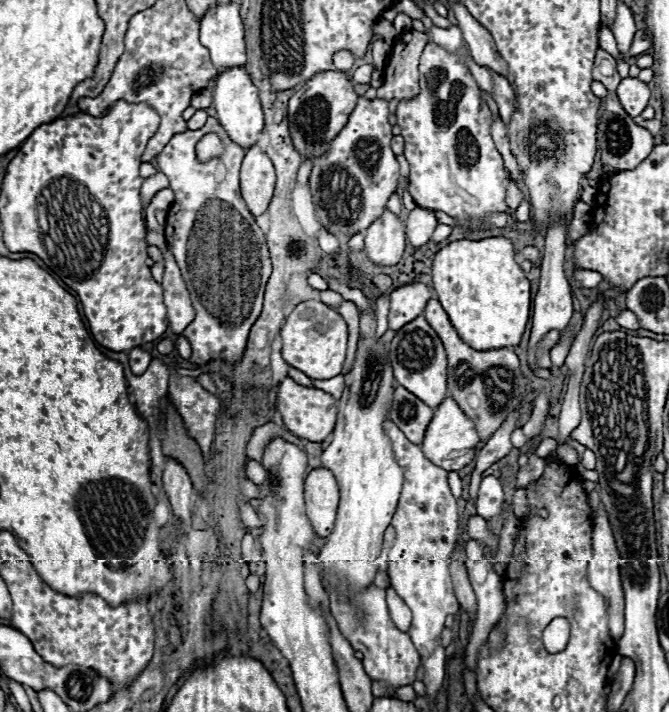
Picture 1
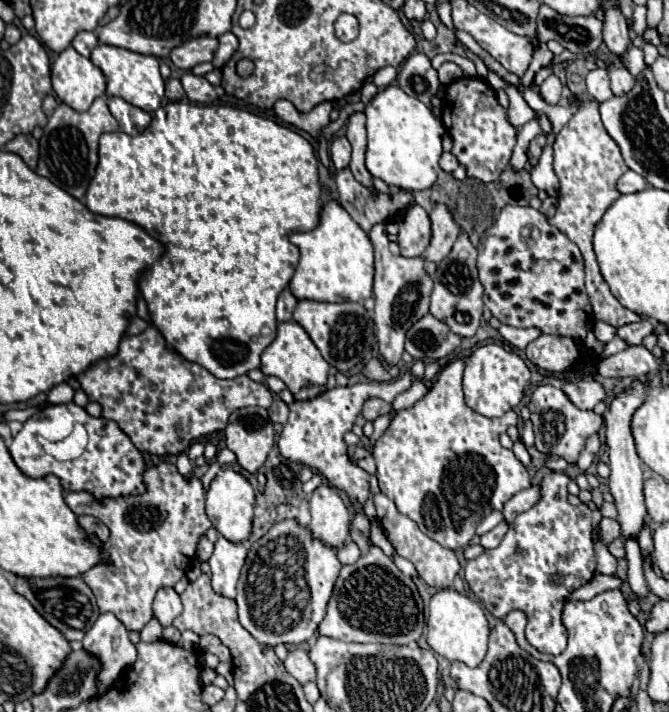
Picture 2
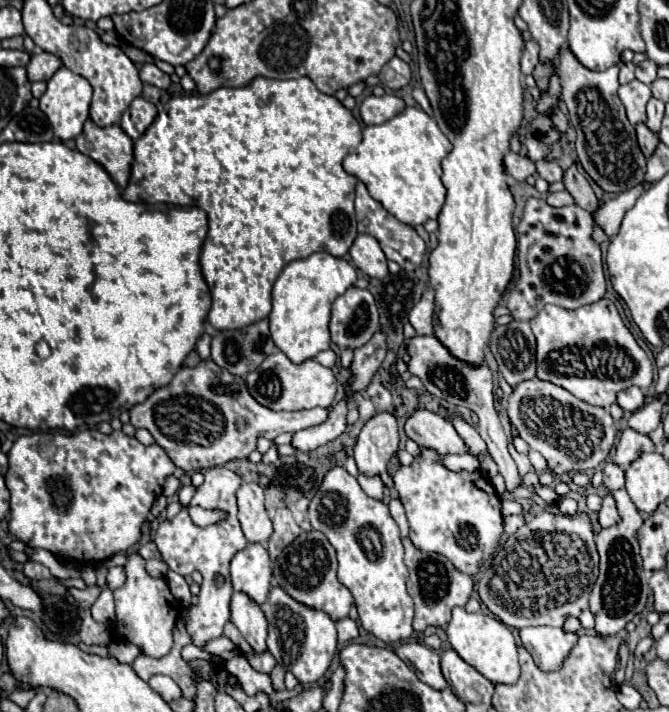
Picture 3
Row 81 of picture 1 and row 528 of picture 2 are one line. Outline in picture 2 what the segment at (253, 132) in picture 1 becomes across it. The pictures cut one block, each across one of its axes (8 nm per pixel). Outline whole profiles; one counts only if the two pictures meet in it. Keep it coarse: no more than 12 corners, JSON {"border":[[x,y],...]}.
{"border":[[224,468],[206,490],[206,514],[232,542],[252,530],[254,490]]}

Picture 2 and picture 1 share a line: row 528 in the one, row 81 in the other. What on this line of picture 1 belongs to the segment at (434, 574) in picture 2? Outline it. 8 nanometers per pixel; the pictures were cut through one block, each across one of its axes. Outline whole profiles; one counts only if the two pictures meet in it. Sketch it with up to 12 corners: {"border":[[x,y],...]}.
{"border":[[402,32],[378,88],[382,100],[420,94],[428,36]]}

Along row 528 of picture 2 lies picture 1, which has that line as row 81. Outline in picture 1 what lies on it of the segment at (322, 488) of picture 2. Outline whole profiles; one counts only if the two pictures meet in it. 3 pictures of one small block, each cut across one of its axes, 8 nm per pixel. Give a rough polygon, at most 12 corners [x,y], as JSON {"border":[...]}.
{"border":[[340,70],[320,72],[288,100],[302,158],[324,156],[358,94]]}

